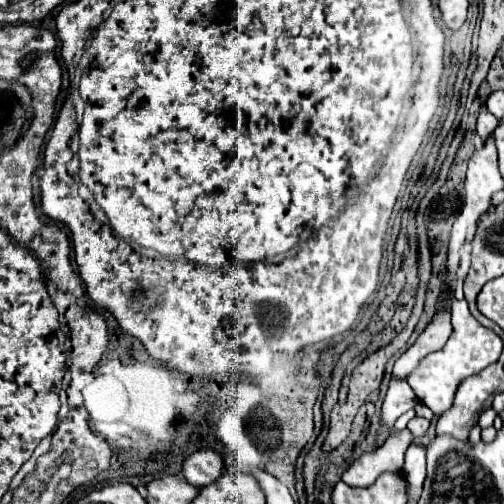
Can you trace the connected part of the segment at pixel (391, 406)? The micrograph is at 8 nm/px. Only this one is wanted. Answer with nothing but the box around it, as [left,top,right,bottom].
[380,377,418,437]

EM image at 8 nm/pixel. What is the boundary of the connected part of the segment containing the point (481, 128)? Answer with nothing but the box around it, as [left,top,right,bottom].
[476,107,498,143]

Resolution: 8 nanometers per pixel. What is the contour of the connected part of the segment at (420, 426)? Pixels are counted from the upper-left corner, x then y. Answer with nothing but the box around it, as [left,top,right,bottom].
[408,417,428,437]

